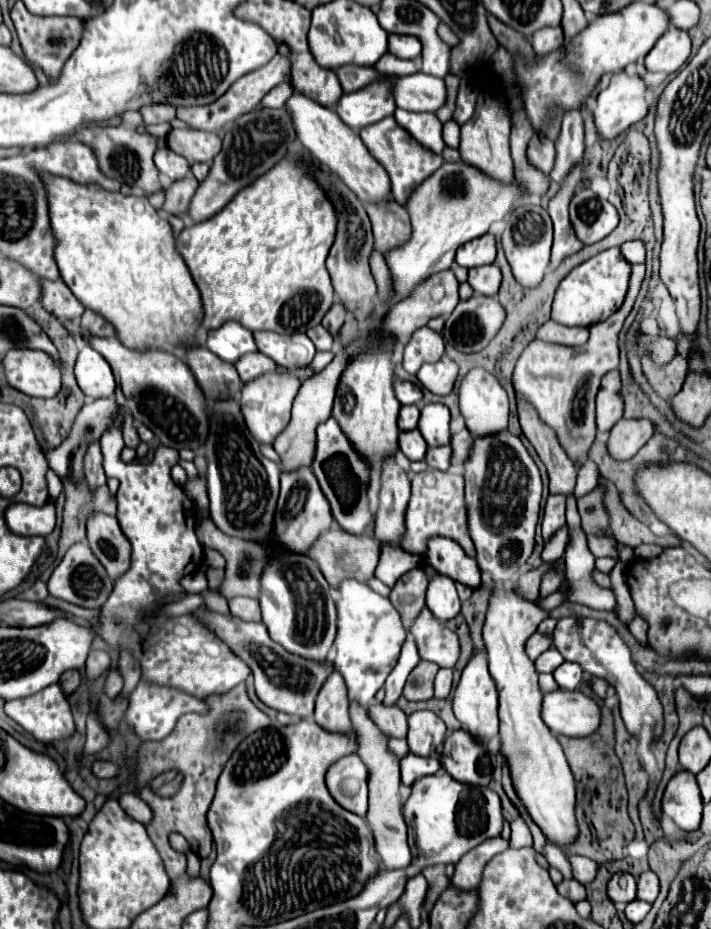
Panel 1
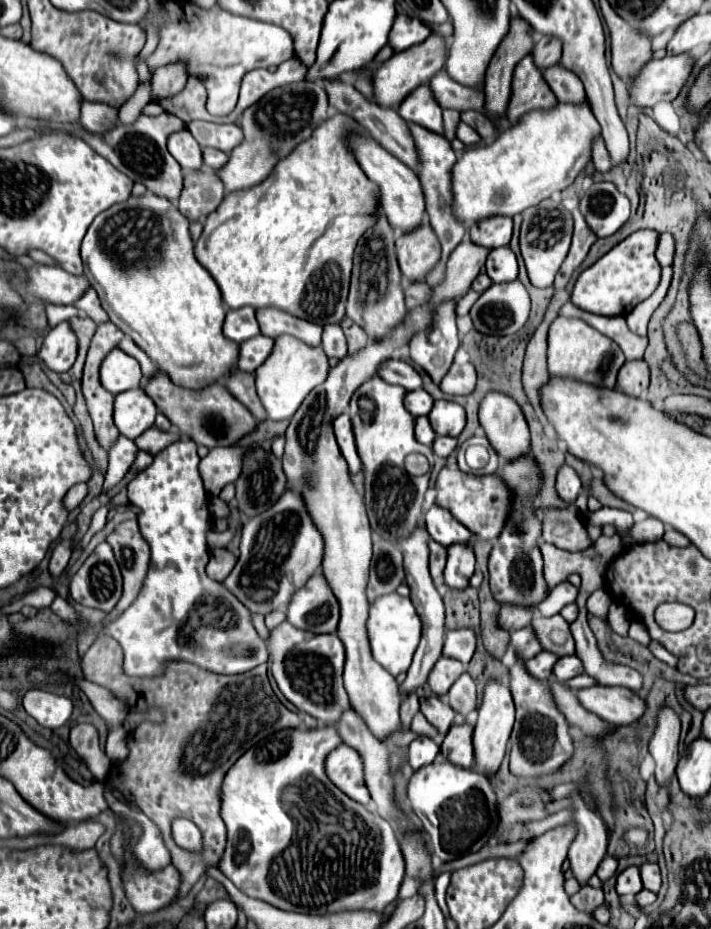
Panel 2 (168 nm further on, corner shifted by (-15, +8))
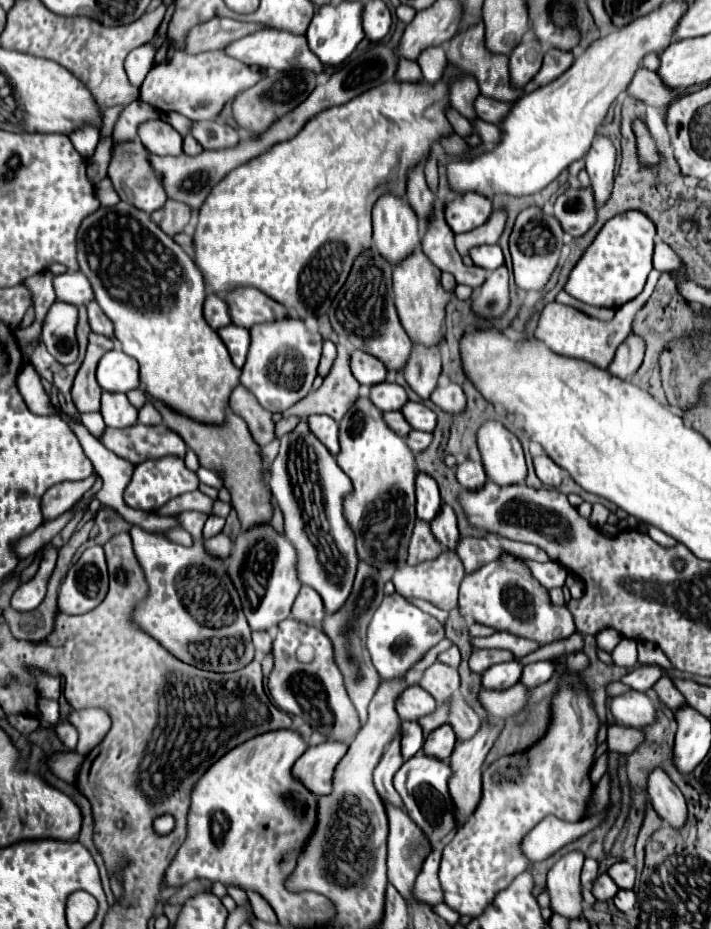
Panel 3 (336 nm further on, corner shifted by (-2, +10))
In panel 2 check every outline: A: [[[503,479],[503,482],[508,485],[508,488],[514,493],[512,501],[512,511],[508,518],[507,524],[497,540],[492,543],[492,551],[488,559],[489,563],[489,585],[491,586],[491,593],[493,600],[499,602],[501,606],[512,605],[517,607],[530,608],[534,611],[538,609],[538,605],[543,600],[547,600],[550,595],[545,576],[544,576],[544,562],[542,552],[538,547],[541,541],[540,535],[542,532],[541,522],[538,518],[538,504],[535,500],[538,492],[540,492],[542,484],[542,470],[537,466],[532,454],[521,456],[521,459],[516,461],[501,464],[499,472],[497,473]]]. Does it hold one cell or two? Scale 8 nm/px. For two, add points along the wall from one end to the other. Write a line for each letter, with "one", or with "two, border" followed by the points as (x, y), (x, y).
A: one

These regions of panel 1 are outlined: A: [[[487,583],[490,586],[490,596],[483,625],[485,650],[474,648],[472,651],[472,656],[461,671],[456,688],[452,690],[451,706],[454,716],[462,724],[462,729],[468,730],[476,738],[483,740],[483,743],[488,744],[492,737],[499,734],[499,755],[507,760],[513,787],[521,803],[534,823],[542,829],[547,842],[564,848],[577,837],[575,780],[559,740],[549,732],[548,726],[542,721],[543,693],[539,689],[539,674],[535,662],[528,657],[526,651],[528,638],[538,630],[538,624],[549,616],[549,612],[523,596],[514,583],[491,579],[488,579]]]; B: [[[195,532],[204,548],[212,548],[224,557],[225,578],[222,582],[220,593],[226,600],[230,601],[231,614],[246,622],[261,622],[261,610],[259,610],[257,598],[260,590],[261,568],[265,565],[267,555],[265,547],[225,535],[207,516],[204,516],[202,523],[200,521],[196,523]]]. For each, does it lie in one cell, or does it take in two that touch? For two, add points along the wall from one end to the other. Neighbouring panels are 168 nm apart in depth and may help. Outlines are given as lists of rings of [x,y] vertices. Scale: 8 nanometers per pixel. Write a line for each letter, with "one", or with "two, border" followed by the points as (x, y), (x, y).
A: two, border (485, 650), (489, 674), (497, 688), (499, 733)
B: two, border (256, 598), (234, 596), (229, 600)

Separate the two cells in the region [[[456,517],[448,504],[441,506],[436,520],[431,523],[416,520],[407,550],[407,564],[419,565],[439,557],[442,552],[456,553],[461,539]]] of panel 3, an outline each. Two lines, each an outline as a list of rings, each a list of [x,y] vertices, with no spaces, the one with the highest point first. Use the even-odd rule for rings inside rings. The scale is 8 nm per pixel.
[[[443,505],[436,520],[429,523],[434,538],[440,543],[443,552],[457,552],[457,545],[461,536],[458,532],[456,517],[451,505]]]
[[[416,520],[409,547],[407,550],[407,564],[411,566],[419,565],[423,561],[430,561],[443,552],[443,549],[434,538],[430,524]]]

